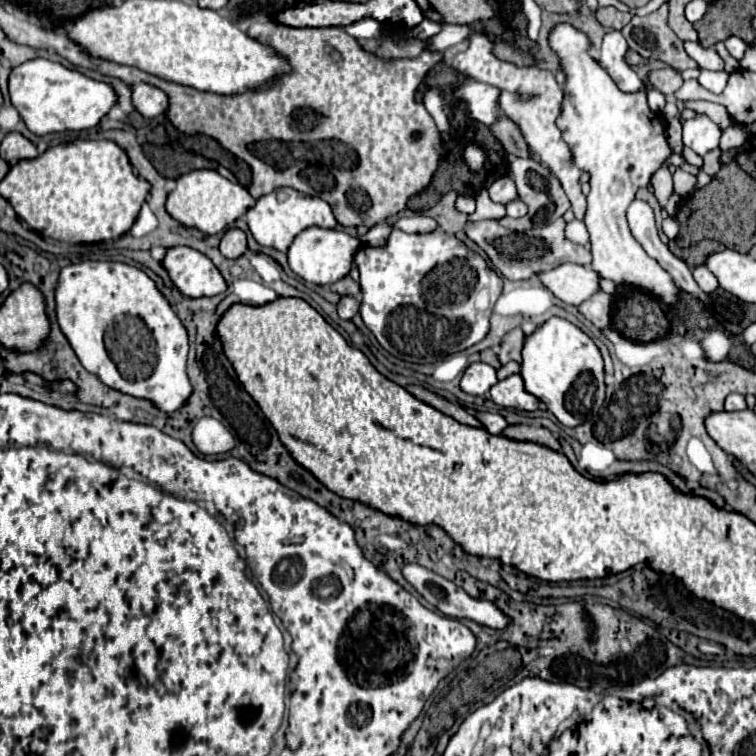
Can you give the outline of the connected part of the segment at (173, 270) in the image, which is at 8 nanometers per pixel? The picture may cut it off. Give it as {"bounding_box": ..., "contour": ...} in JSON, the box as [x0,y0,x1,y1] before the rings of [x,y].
{"bounding_box":[162,247,228,297],"contour":[[[190,247],[168,249],[162,267],[168,271],[174,287],[186,297],[212,297],[228,287],[214,263]]]}

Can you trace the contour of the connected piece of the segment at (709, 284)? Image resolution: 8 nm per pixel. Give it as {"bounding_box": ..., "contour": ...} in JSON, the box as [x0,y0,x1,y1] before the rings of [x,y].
{"bounding_box":[692,265,718,293],"contour":[[[698,265],[692,269],[692,275],[694,275],[694,281],[698,283],[698,287],[706,293],[712,293],[718,289],[718,281],[714,281],[714,275],[704,267],[704,265]]]}

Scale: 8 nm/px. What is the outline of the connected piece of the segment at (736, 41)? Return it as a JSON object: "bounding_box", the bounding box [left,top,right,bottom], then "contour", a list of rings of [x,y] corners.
{"bounding_box":[724,35,748,59],"contour":[[[734,35],[726,37],[724,43],[726,43],[726,49],[730,51],[730,55],[736,57],[736,59],[742,59],[742,57],[744,57],[744,51],[748,49],[748,45],[746,45],[740,37],[734,37]]]}

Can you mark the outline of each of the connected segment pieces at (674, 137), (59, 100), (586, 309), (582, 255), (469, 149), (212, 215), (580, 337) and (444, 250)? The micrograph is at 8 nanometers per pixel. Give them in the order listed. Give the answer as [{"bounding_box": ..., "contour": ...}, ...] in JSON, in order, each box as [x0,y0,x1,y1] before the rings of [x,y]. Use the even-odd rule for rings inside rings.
[{"bounding_box":[666,117,684,154],"contour":[[[677,117],[666,122],[666,135],[671,149],[676,154],[681,154],[684,146],[682,142],[682,123]]]},{"bounding_box":[8,59,116,135],"contour":[[[32,59],[14,67],[8,77],[8,93],[12,105],[34,135],[90,129],[98,125],[98,121],[116,103],[116,93],[108,83],[88,79],[80,71],[48,59]]]},{"bounding_box":[578,291,612,329],"contour":[[[596,291],[590,299],[578,305],[578,311],[592,321],[598,329],[610,329],[610,309],[612,309],[612,295],[606,295],[602,291]]]},{"bounding_box":[464,219,590,281],"contour":[[[556,219],[554,223],[534,229],[534,235],[520,235],[506,227],[502,227],[498,221],[466,221],[464,233],[470,241],[474,241],[492,261],[492,265],[512,281],[528,279],[534,273],[542,269],[554,269],[554,265],[562,265],[566,261],[578,263],[578,265],[590,265],[590,251],[582,245],[574,245],[564,237],[564,219]]]},{"bounding_box":[462,143,486,171],"contour":[[[472,143],[464,147],[462,157],[464,157],[466,165],[468,165],[472,171],[478,171],[478,169],[484,165],[484,161],[486,161],[486,153],[482,151],[482,147],[480,147],[480,145],[472,145]]]},{"bounding_box":[166,169,256,235],"contour":[[[208,169],[190,171],[188,175],[182,175],[176,183],[178,183],[176,191],[172,191],[166,201],[168,215],[174,217],[184,227],[194,227],[206,235],[216,235],[224,231],[256,203],[250,197],[248,189],[230,183],[226,177],[222,177],[216,171],[208,171]]]},{"bounding_box":[522,317,604,427],"contour":[[[552,317],[524,341],[522,379],[526,391],[538,397],[564,427],[578,427],[588,421],[592,407],[604,401],[604,363],[600,349],[576,325],[562,317]],[[568,393],[568,403],[564,397]],[[588,397],[588,401],[586,401]]]},{"bounding_box":[354,227,502,363],"contour":[[[394,227],[386,247],[362,245],[354,263],[360,269],[362,321],[374,333],[378,343],[394,357],[412,363],[434,363],[446,355],[464,351],[486,337],[492,307],[502,293],[502,277],[456,237],[448,237],[442,231],[408,235]]]}]

